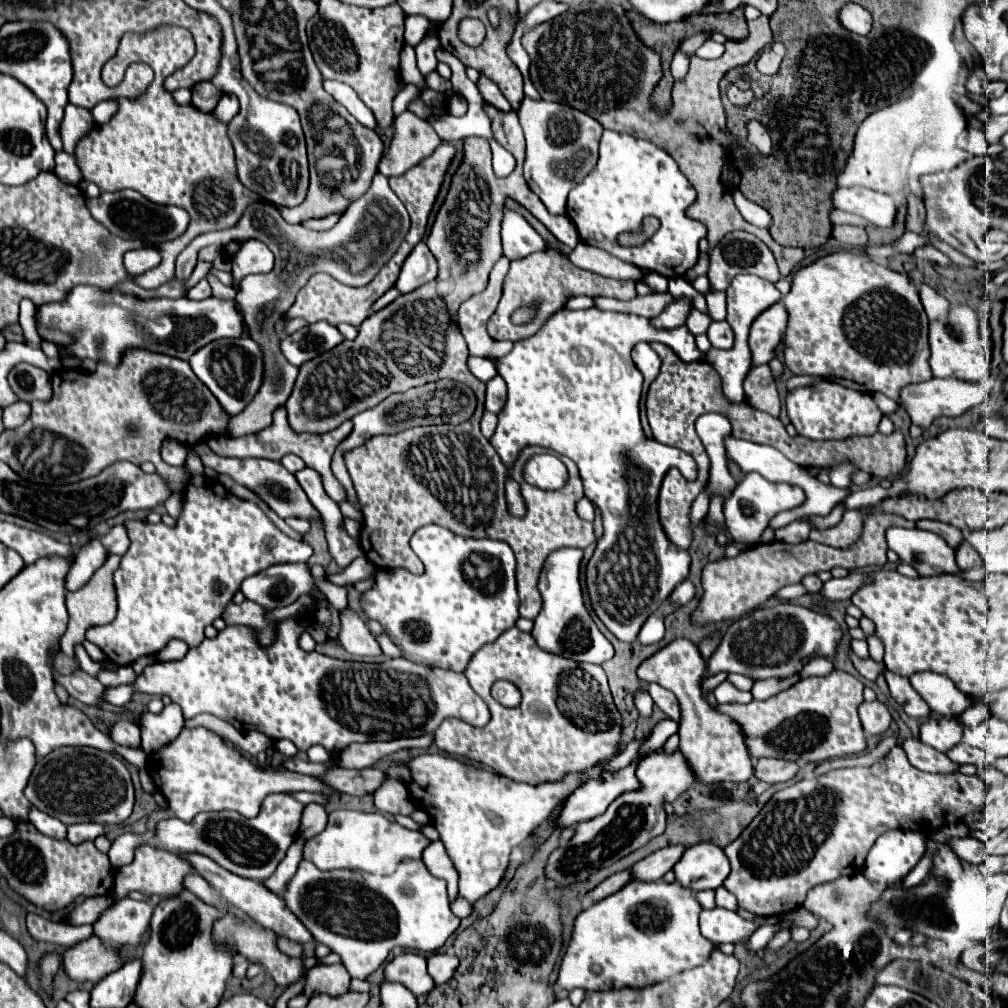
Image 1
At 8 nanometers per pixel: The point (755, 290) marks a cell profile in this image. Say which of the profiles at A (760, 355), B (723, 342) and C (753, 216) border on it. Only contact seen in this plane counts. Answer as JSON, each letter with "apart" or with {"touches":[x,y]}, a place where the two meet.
{"A":{"touches":[759,314]},"B":{"touches":[731,328]},"C":"apart"}

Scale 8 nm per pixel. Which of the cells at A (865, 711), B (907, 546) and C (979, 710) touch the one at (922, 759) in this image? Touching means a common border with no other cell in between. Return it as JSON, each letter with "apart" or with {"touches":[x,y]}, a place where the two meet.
{"A":"apart","B":"apart","C":"apart"}

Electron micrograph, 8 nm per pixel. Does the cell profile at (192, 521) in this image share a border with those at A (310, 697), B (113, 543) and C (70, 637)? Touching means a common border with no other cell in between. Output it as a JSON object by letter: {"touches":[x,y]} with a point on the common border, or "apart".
{"A":{"touches":[199,644]},"B":{"touches":[129,539]},"C":{"touches":[116,601]}}

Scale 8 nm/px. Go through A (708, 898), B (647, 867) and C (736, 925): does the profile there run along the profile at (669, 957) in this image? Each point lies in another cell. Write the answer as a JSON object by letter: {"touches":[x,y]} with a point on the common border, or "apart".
{"A":{"touches":[698,901]},"B":{"touches":[647,880]},"C":{"touches":[701,931]}}

